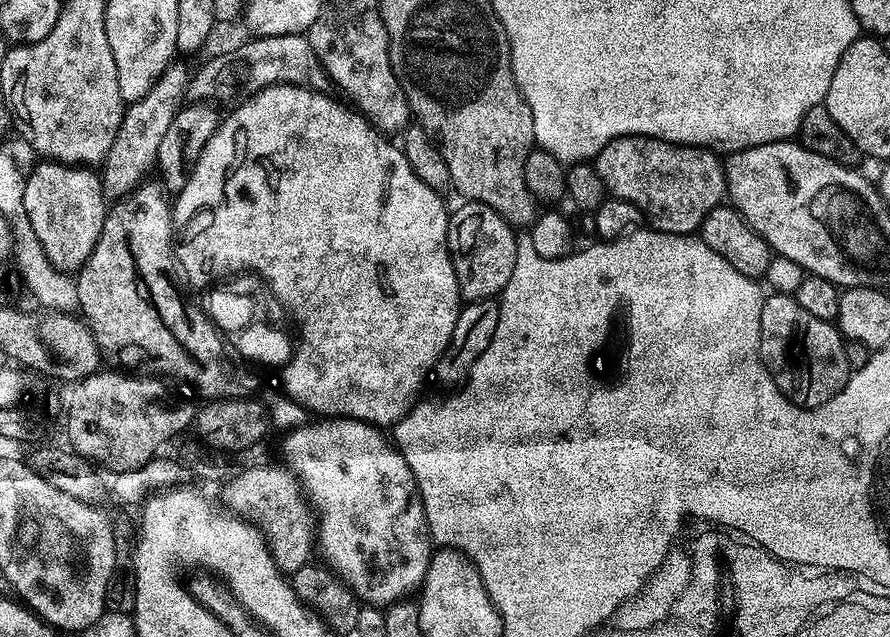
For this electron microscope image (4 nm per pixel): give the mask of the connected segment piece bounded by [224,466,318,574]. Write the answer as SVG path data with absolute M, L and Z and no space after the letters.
M287 467L281 468L248 468L236 482L229 486L224 492L224 500L233 513L239 514L250 523L256 525L263 533L264 539L268 541L268 546L272 550L272 556L276 559L276 565L281 572L293 574L300 567L306 566L313 559L312 548L317 547L318 532L314 527L314 512L306 499L306 493L293 472Z

